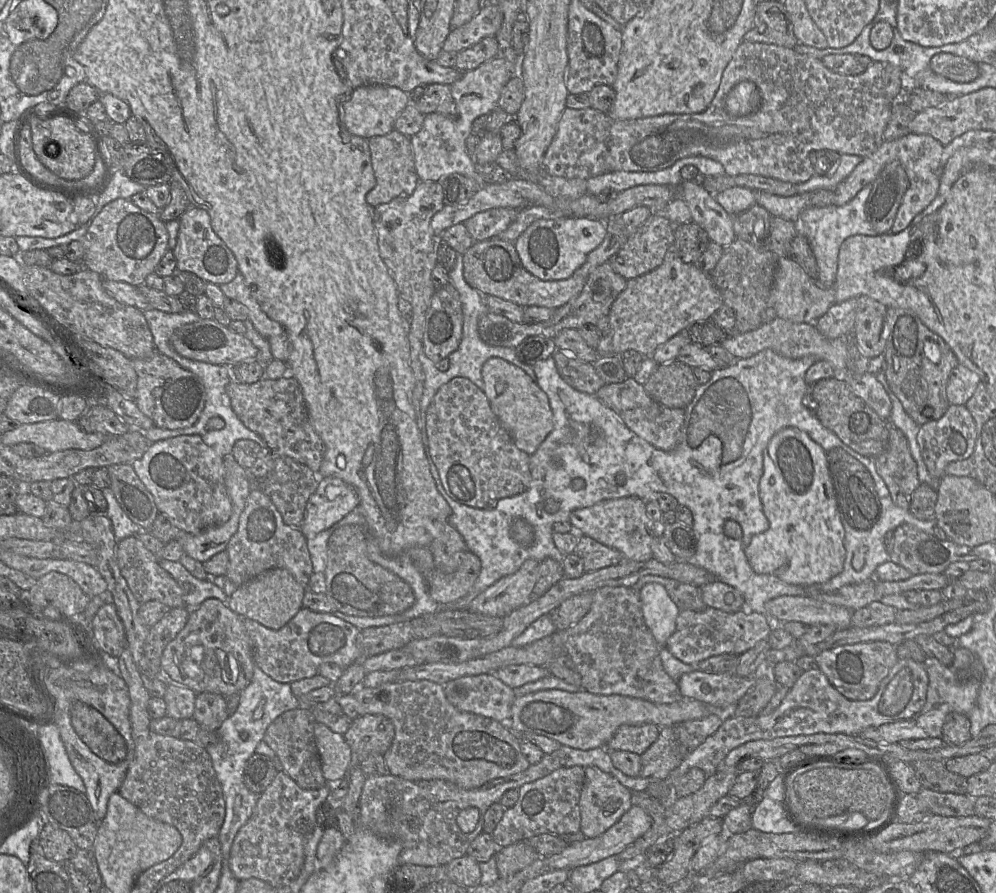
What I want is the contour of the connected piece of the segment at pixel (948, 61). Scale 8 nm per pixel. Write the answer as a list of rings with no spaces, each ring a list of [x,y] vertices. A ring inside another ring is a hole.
[[[951,53],[934,55],[930,67],[934,73],[960,83],[972,82],[980,74],[977,63]]]

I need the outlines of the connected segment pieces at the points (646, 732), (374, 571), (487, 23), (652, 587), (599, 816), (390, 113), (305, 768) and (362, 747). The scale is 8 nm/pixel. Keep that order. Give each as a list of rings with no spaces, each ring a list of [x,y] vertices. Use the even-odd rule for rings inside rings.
[[[654,724],[622,725],[605,745],[608,751],[642,755],[658,739],[661,728]]]
[[[343,525],[328,540],[326,595],[336,609],[358,617],[382,617],[409,609],[415,595],[408,583],[368,557],[367,536],[358,525]]]
[[[484,3],[480,12],[470,22],[451,29],[443,44],[443,52],[460,52],[486,37],[496,36],[502,21],[503,15],[496,3]]]
[[[657,582],[648,583],[641,588],[640,601],[645,624],[663,648],[676,629],[680,609],[666,588]]]
[[[597,767],[585,768],[585,780],[579,799],[580,832],[587,838],[595,838],[615,824],[632,806],[633,792],[614,776]]]
[[[364,85],[353,88],[351,97],[344,108],[344,126],[349,133],[366,139],[387,134],[394,129],[397,117],[409,102],[410,95],[398,87]]]
[[[300,706],[278,716],[266,729],[263,741],[274,751],[281,770],[306,790],[323,787],[327,781],[322,773],[321,761],[314,736],[314,719],[311,707]]]
[[[363,715],[352,721],[344,738],[351,749],[350,768],[360,766],[369,755],[387,752],[394,738],[394,725],[383,715]]]

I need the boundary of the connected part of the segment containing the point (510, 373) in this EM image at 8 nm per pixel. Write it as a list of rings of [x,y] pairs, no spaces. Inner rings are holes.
[[[491,357],[482,366],[483,392],[502,426],[510,433],[517,448],[528,455],[534,454],[553,429],[553,414],[547,395],[520,367],[498,357]]]

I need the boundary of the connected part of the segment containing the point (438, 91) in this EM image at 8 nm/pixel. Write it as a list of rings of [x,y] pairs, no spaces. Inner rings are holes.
[[[447,84],[428,85],[424,95],[415,105],[423,115],[440,113],[451,118],[458,116],[457,107],[451,93],[451,86]]]

